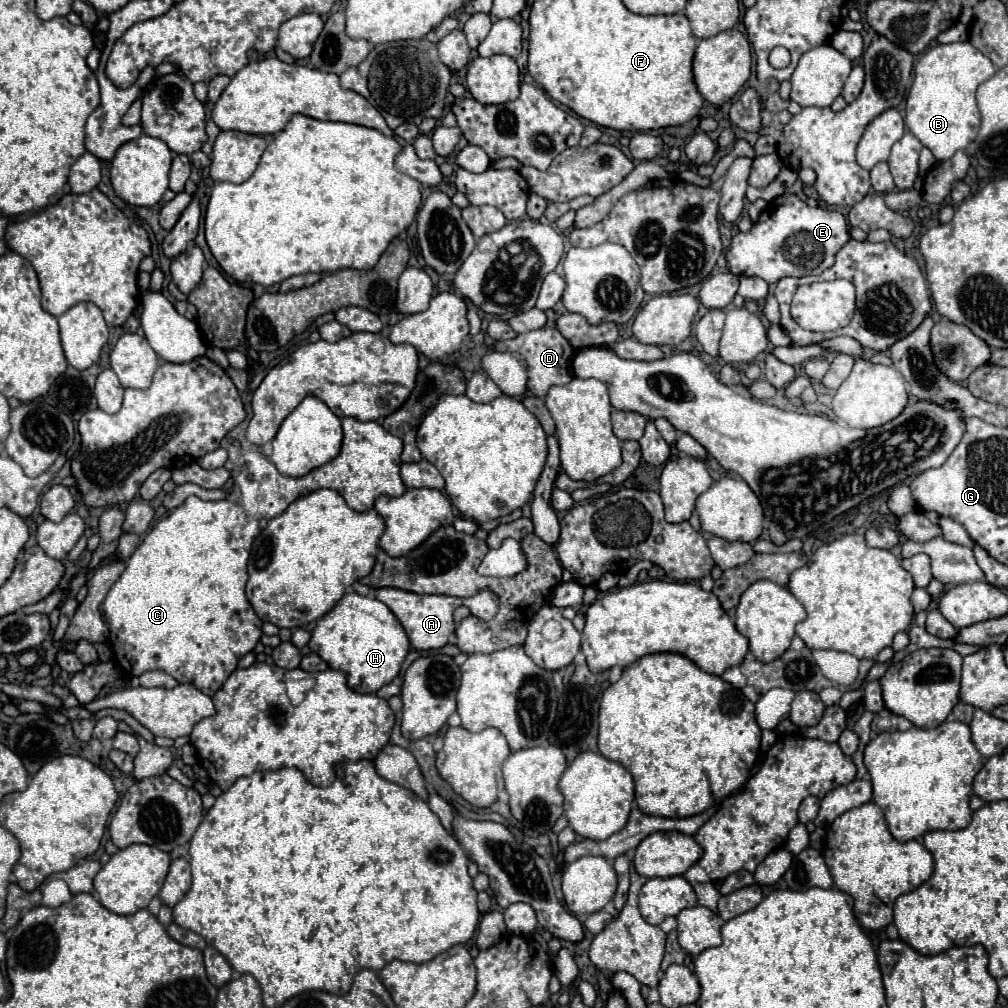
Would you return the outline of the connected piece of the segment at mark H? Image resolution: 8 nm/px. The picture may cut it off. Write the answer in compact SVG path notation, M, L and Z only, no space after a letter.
M350 592L316 622L308 648L310 652L318 654L330 668L346 672L348 686L352 690L368 694L378 692L398 676L410 644L402 624L386 604L376 598Z

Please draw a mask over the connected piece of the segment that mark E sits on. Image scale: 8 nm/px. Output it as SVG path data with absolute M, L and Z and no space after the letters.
M784 194L776 200L772 200L760 214L758 222L752 226L752 230L748 232L738 232L736 236L732 236L730 248L726 250L726 262L732 274L736 276L758 276L762 280L766 280L768 284L778 282L780 278L786 276L820 276L824 270L828 270L834 262L836 252L850 240L848 234L848 220L836 212L836 210L828 210L828 208L810 208L804 200L800 200L796 194Z

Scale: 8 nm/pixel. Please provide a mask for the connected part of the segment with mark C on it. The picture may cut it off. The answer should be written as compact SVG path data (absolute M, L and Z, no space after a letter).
M190 496L168 518L160 520L130 556L126 570L102 604L110 626L110 644L120 669L132 678L148 670L164 670L178 682L190 682L200 692L214 696L236 670L238 660L252 652L262 636L262 620L252 610L244 590L250 546L258 534L258 518L244 514L232 500L206 502Z

